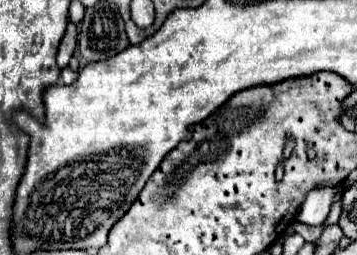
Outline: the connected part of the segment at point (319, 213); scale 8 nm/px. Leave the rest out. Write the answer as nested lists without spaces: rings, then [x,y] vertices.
[[[325,187],[325,189],[313,189],[305,203],[301,205],[297,213],[297,221],[305,225],[323,225],[327,215],[329,215],[329,205],[333,201],[335,187]]]

